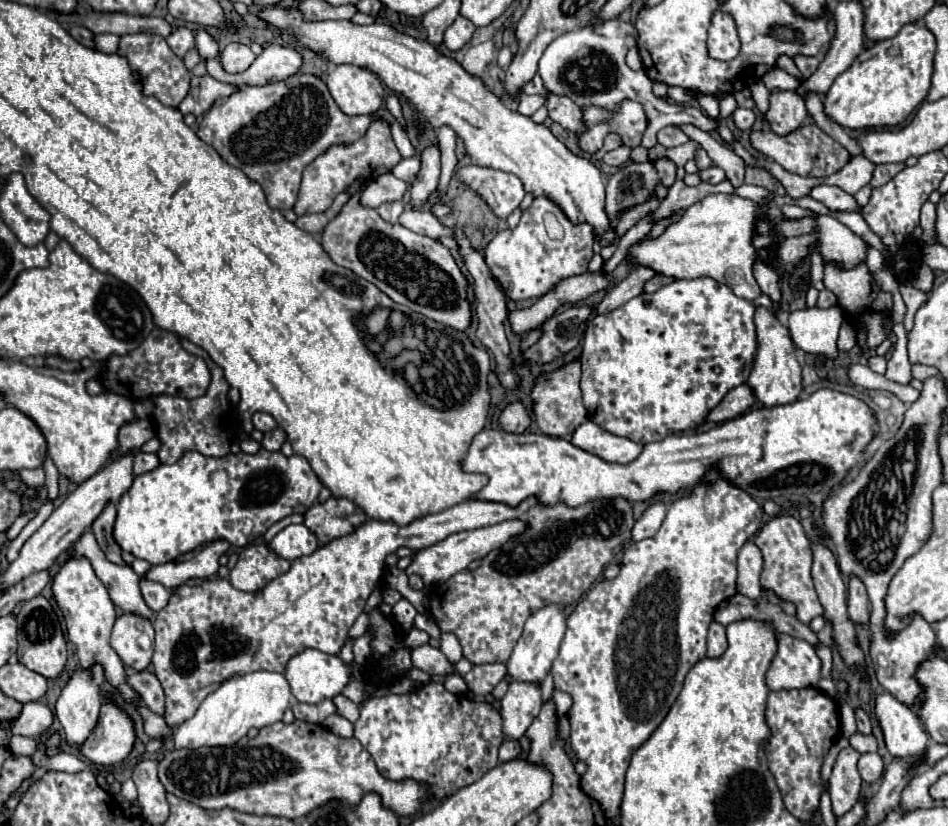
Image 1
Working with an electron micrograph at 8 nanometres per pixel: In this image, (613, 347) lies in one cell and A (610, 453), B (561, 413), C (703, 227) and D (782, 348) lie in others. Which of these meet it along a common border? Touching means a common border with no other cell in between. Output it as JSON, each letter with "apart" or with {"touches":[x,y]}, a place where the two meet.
{"A":{"touches":[615,433]},"B":{"touches":[581,390]},"C":{"touches":[719,283]},"D":{"touches":[757,344]}}

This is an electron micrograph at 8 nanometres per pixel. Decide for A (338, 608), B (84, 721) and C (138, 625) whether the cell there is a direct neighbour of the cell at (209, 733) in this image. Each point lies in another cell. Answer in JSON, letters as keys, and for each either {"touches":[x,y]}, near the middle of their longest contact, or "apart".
{"A":{"touches":[221,684]},"B":"apart","C":"apart"}

